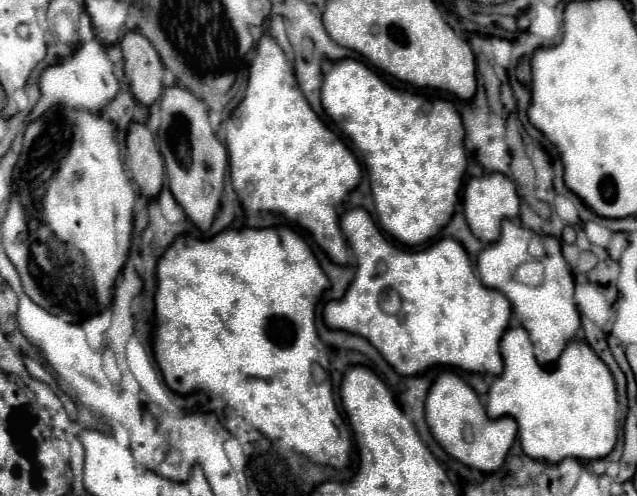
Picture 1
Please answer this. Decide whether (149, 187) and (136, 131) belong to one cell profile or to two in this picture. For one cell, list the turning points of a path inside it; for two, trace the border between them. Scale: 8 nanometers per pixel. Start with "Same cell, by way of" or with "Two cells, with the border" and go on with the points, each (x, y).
Same cell, by way of (146, 146)

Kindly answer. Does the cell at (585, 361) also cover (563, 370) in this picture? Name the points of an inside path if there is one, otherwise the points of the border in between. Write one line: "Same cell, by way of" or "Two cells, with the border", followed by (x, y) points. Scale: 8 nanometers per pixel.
Same cell, by way of (574, 366)

